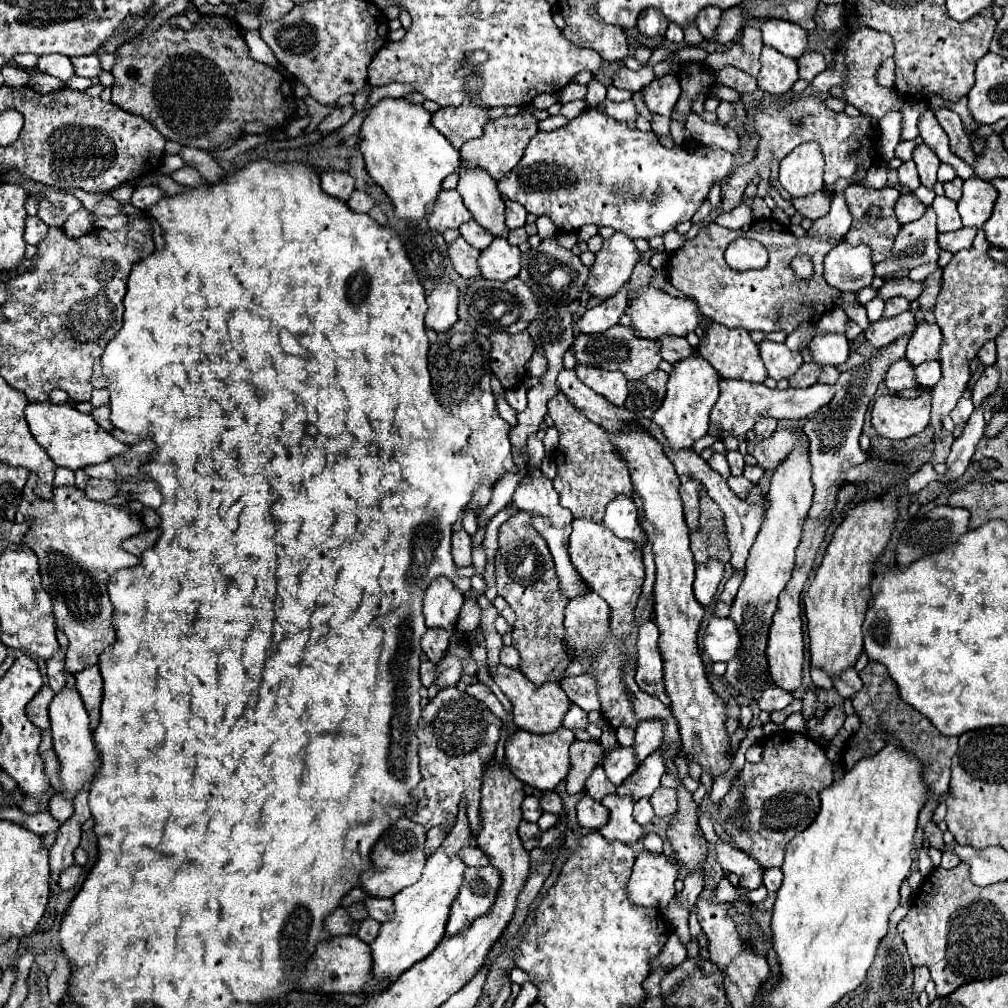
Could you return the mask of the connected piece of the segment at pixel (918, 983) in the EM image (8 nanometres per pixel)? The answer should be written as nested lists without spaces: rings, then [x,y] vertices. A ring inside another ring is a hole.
[[[917,967],[915,969],[915,985],[913,985],[913,993],[919,997],[925,991],[925,985],[929,981],[929,971],[927,967]]]

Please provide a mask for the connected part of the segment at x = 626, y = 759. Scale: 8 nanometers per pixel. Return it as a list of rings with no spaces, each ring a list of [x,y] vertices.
[[[617,747],[603,759],[603,769],[607,773],[607,779],[613,785],[621,785],[637,769],[635,761],[637,759],[631,747]]]

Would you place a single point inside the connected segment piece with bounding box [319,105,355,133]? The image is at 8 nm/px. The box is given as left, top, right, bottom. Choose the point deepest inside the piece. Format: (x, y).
(339, 116)

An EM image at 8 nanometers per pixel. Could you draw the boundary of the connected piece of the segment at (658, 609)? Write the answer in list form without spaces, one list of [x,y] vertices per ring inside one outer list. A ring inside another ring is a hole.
[[[631,423],[631,427],[627,427],[627,431],[619,431],[619,435],[611,435],[611,431],[609,431],[609,439],[629,467],[629,475],[631,475],[631,483],[633,483],[633,501],[635,501],[637,513],[641,517],[641,527],[647,533],[651,547],[653,547],[653,555],[655,555],[655,565],[657,565],[655,589],[653,589],[655,625],[659,627],[659,651],[661,651],[663,669],[665,669],[663,671],[665,689],[671,699],[671,711],[679,723],[681,751],[685,753],[685,757],[699,761],[699,765],[703,769],[709,767],[713,777],[719,777],[731,765],[731,759],[727,759],[729,735],[725,733],[725,727],[723,727],[727,721],[727,715],[725,715],[723,701],[713,693],[713,689],[707,681],[705,667],[703,667],[699,651],[697,651],[697,631],[699,631],[705,609],[693,595],[695,561],[693,561],[693,553],[689,549],[689,529],[687,529],[687,523],[683,517],[683,507],[681,507],[681,497],[679,497],[679,485],[681,485],[679,475],[675,473],[675,467],[667,459],[667,455],[663,455],[663,449],[659,447],[659,443],[655,443],[655,439],[651,439],[651,435],[647,435],[645,431],[639,431],[639,427],[635,427],[635,423]]]

